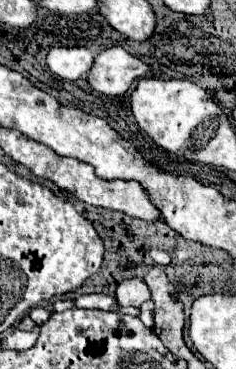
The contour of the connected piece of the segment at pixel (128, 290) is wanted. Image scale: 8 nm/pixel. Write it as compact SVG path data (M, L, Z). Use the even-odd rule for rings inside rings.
M136 277L126 279L116 287L116 301L122 307L126 307L126 305L140 307L148 299L150 299L150 291L148 291L148 285L142 279L136 279Z

